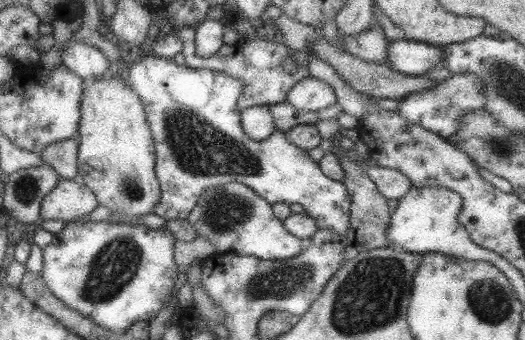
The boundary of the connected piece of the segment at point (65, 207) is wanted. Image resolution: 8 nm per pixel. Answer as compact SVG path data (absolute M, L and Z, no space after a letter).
M61 180L40 202L41 220L73 221L91 212L98 202L95 195L76 180Z

